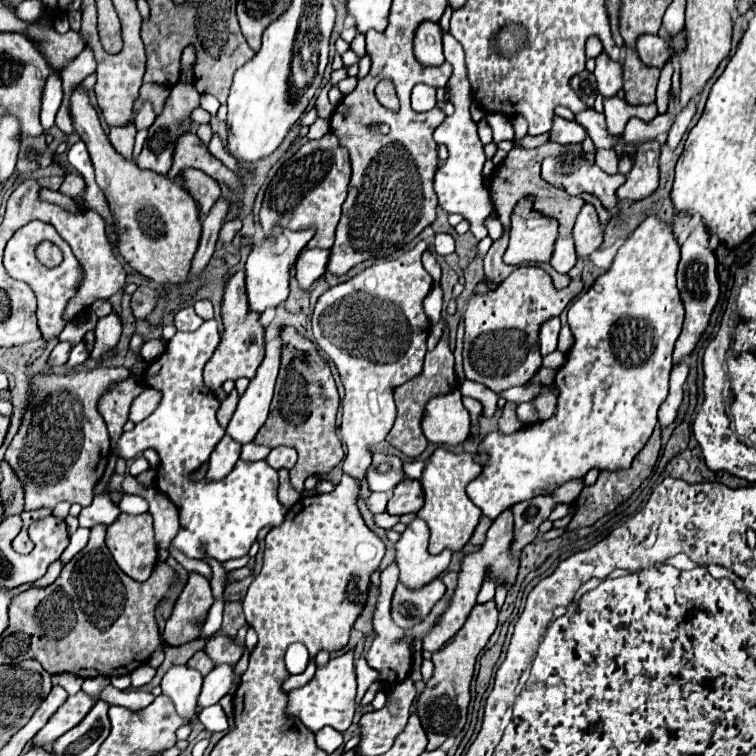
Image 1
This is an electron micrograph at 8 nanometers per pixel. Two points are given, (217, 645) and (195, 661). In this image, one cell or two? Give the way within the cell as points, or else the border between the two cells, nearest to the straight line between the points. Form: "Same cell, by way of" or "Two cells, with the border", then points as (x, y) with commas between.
Two cells, with the border (204, 649), (204, 652), (206, 652), (206, 654), (214, 661), (215, 665)

